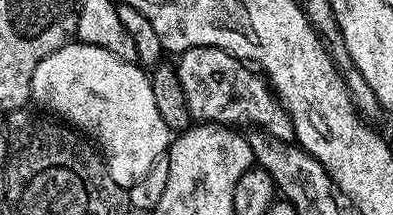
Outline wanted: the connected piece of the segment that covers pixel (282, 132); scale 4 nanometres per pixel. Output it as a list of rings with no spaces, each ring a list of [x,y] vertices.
[[[214,45],[191,47],[176,58],[175,66],[179,83],[182,85],[183,97],[189,109],[189,116],[194,122],[230,127],[253,125],[249,127],[256,127],[260,132],[269,134],[277,141],[292,142],[294,140],[293,124],[289,118],[289,112],[281,106],[268,80],[256,68],[250,67],[246,62],[232,57],[230,53]]]

